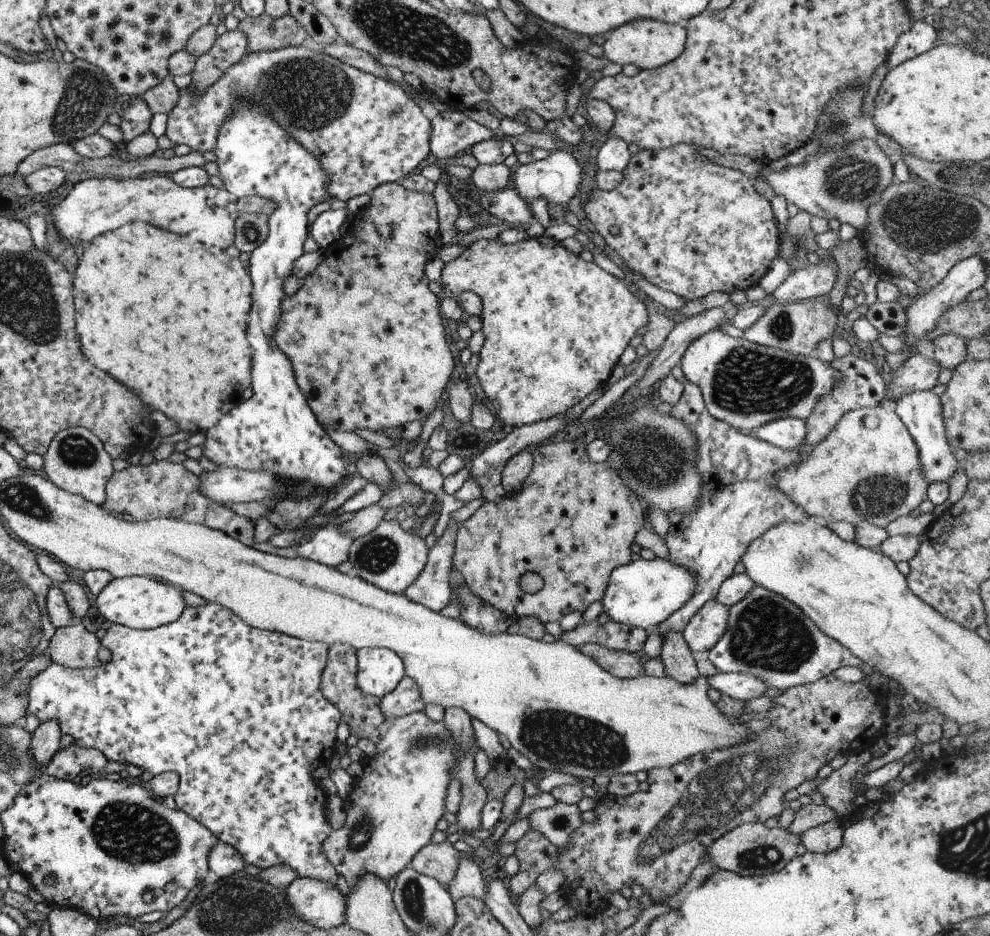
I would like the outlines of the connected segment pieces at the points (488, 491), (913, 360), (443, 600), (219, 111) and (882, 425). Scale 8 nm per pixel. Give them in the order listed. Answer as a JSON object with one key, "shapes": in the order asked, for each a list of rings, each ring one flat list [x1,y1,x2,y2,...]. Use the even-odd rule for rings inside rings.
{"shapes":[[[553,416,553,418,547,418,547,420,533,422,533,424,523,424,523,426,513,427,511,432,506,434,503,439,497,442,493,441,483,452,479,453,479,456,472,458,468,462,468,474,469,477,475,480,475,484,481,488,481,496,484,500,497,504,497,502,501,502,508,495,509,490,503,487,500,479,503,464,509,458,517,454,520,450,532,449,536,444,546,442,550,437,561,431,567,423,569,423,569,420,566,420,566,417]],[[919,352,909,355,895,372,890,372,891,384,886,384,889,400,895,402,903,394,931,390,938,384,940,369,935,358,927,358]],[[449,519,443,534,429,548,425,566,402,592,409,600,437,613,453,602,448,579,459,525,459,522]],[[308,41,297,46,285,46,271,52,245,52,244,60,233,62,213,84,201,94,195,94,189,86,178,90,178,100,167,112,164,134,174,145,185,144,191,151,213,152,217,130,225,124,233,112,237,100,247,98,253,106,267,110,269,116,307,152,319,160,327,176,325,192,327,202,345,202,353,196,370,193,379,184,400,182,426,159,430,153,428,138,430,120,421,112,415,101,395,82,387,82,373,74,357,70,321,51]],[[879,405,845,412,829,430,829,436,817,442,801,462,789,464,789,468,775,472,773,478,779,492,803,508,809,517,816,517,824,524,844,520,857,525,866,521,885,528,891,520,917,510,919,504,927,499,928,484,925,476,921,476,921,464,913,438,893,410,884,410]]]}

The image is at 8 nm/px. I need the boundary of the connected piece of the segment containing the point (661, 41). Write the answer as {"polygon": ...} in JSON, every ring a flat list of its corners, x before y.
{"polygon":[[632,20,615,30,606,33,607,38,601,45,603,57,609,62,627,66,631,64,638,68,654,69,675,60,685,48,685,28,683,25,663,23,656,20]]}

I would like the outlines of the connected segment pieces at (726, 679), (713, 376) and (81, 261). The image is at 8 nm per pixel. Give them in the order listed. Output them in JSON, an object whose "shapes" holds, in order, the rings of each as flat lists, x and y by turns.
{"shapes":[[[718,672,707,676,707,682,713,690,717,690,717,692,721,692,721,694,733,698,733,700,746,701,757,698,767,690,767,686,759,678,755,678,747,672]],[[717,329,709,330,690,342,677,365,686,380,699,388,705,410,713,418,750,433,779,418,791,417,805,421,813,410,813,404,817,404,821,396,829,394,837,386,837,370,813,355,796,355,765,345,756,345]],[[209,218,209,224,205,226,207,226,205,232,195,230,189,234,177,235,173,232,163,232,139,220,125,224,113,232,95,236,93,244,89,244,81,256,79,254,75,256,77,268,71,279,72,303,75,312,74,329,79,339,79,352,95,368,106,372,113,380,129,388,146,408,151,408,151,411,159,410,165,418,173,420,179,430,200,433,204,433,213,424,217,424,217,420,242,401,241,392,250,384,251,354,253,354,245,338,245,328,249,322,249,308,251,308,251,279,247,274,245,263,238,258,229,257,224,248,219,250,217,246,211,244,211,238,207,236,207,232,215,232,215,224,211,230,211,218]]]}

